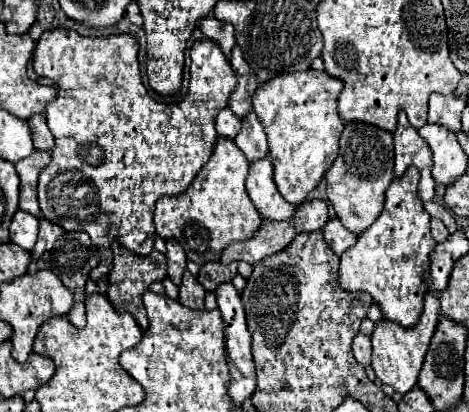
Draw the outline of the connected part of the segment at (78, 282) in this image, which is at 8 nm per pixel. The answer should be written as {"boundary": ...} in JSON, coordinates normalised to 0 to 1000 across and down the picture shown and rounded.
{"boundary":[[[154,563],[136,568],[119,583],[111,612],[111,660],[136,684],[141,699],[158,709],[158,748],[145,762],[145,777],[162,796],[183,791],[183,757],[179,757],[179,694],[188,684],[188,665],[196,650],[209,646],[213,621],[192,587],[183,563]]]}

